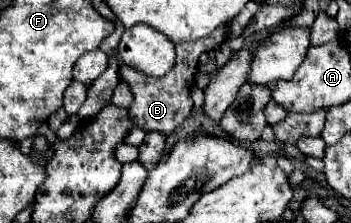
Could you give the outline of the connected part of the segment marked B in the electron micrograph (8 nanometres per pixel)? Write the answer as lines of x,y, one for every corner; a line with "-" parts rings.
185,41
181,45
177,45
177,61
175,67
161,79
155,77
145,77
145,73
137,73
135,69
129,69
129,65
121,65
119,67
119,79
127,81
135,101
129,107
129,115
131,119
135,119
137,127
145,129
145,131
161,131
165,135
173,133
173,129
177,125
181,125
191,109
193,109
193,99
189,95
191,85
195,83
195,75
197,75
197,63
199,63
199,55
205,53
201,49
205,49
207,45
199,43
199,41

